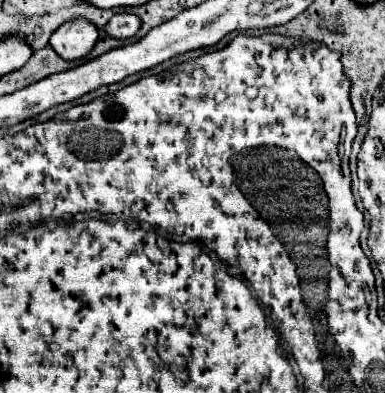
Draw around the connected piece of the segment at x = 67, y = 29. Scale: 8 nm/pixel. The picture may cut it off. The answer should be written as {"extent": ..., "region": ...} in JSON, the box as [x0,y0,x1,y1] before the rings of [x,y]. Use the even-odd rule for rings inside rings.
{"extent":[50,18,98,60],"region":[[[74,18],[72,22],[64,22],[50,38],[50,46],[64,58],[64,60],[76,60],[76,58],[84,58],[92,46],[98,40],[98,28],[94,28],[92,24],[88,24],[86,18]]]}

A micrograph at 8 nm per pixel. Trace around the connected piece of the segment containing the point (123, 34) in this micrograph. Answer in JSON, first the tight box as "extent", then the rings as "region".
{"extent":[104,12,140,38],"region":[[[120,12],[110,18],[110,22],[104,28],[112,38],[130,38],[140,30],[140,18],[136,14]]]}

